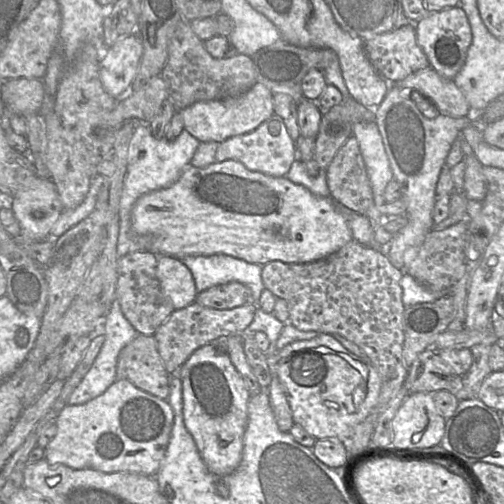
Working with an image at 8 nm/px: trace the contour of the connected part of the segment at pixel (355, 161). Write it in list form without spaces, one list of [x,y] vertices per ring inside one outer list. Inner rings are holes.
[[[351,135],[326,169],[330,198],[358,214],[366,215],[373,192],[357,139]]]

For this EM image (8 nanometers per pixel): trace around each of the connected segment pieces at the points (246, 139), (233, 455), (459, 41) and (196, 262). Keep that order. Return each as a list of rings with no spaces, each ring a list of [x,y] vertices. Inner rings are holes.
[[[273,114],[254,130],[230,137],[218,144],[216,162],[237,160],[251,171],[261,172],[272,177],[285,177],[295,159],[300,159],[294,140],[283,120]]]
[[[207,344],[197,349],[180,368],[179,378],[182,383],[183,418],[184,418],[185,427],[192,436],[197,446],[199,455],[203,460],[203,462],[205,463],[208,470],[218,478],[218,482],[223,483],[220,480],[220,478],[234,472],[238,468],[242,460],[243,438],[248,423],[248,402],[251,398],[251,394],[247,389],[243,379],[241,378],[241,376],[236,371],[233,364],[231,363],[228,354],[223,350],[223,348],[215,347],[213,344]]]
[[[457,5],[434,13],[414,23],[417,42],[430,66],[441,76],[453,80],[463,67],[472,43],[472,29],[465,11]]]
[[[224,254],[210,256],[185,256],[180,259],[191,271],[199,293],[211,287],[236,281],[251,291],[254,303],[258,303],[265,289],[262,281],[262,266]]]

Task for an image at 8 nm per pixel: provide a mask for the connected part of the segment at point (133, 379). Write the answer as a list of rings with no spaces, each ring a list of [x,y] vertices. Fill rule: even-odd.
[[[139,333],[120,351],[116,367],[116,378],[128,380],[137,388],[157,398],[167,400],[169,396],[169,373],[165,370],[154,335]]]

